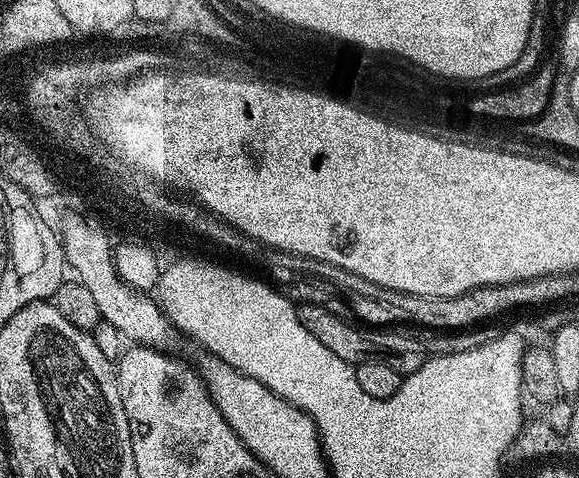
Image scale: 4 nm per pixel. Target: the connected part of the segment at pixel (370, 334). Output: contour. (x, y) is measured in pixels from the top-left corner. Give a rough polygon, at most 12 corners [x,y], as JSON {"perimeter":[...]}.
{"perimeter":[[299,305],[301,327],[348,363],[416,373],[423,349],[403,333],[362,329],[323,305]]}

